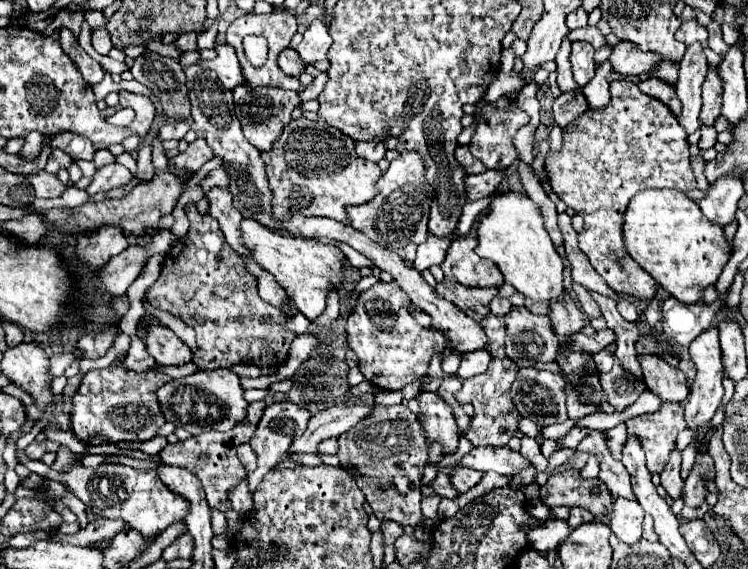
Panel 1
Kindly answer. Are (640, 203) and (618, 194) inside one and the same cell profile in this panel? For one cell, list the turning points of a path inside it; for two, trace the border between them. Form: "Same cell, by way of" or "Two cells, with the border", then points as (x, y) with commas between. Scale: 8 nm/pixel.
Two cells, with the border (656, 281), (628, 255), (624, 247), (622, 235), (624, 213), (630, 199), (640, 191), (651, 188), (670, 188), (686, 192)

